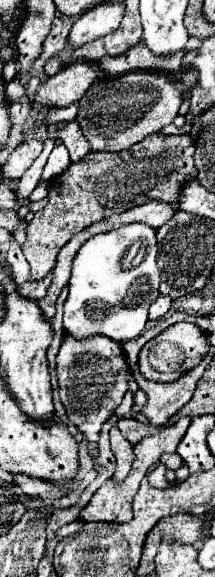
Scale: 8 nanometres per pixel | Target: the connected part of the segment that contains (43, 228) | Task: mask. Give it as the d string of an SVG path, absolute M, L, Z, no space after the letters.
M156 132L122 152L90 152L80 162L70 164L62 174L54 176L48 182L48 204L34 214L28 226L28 238L22 246L30 262L32 280L44 278L54 268L60 248L86 226L150 200L178 204L184 182L198 176L194 148L192 134L166 136Z

